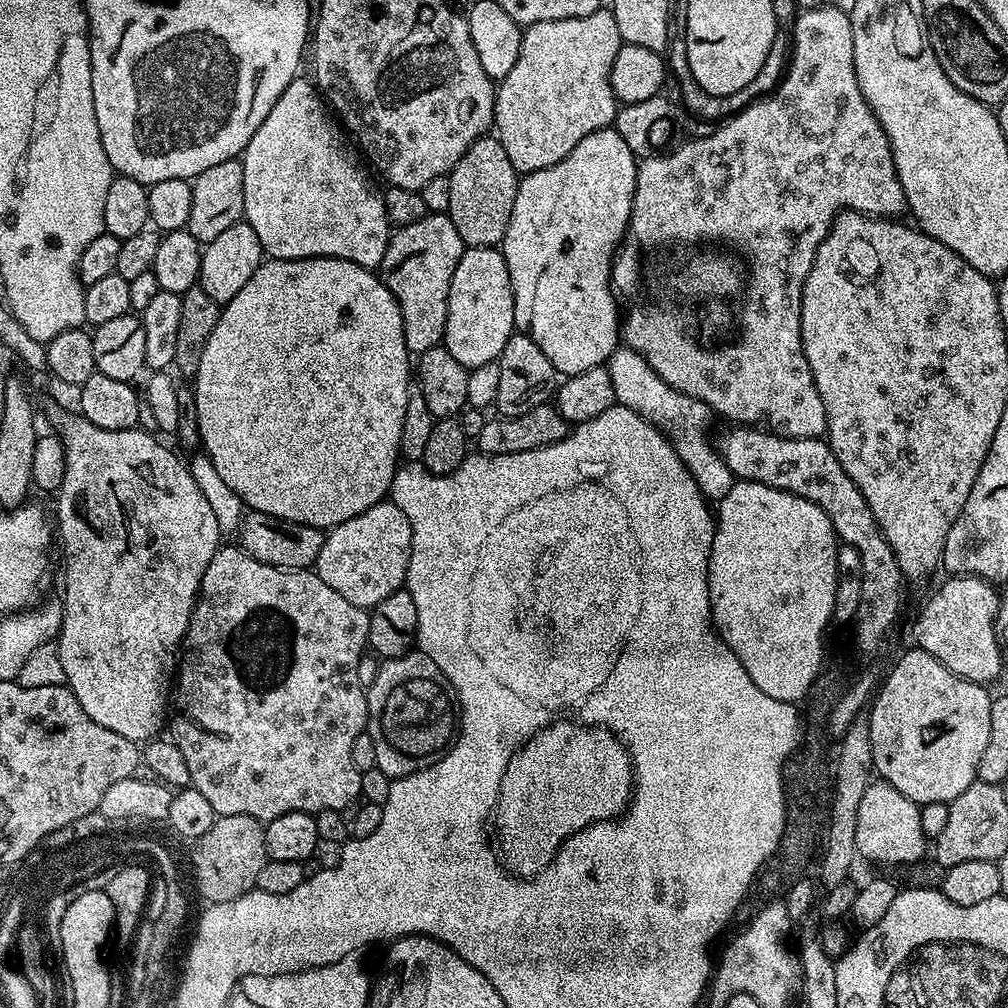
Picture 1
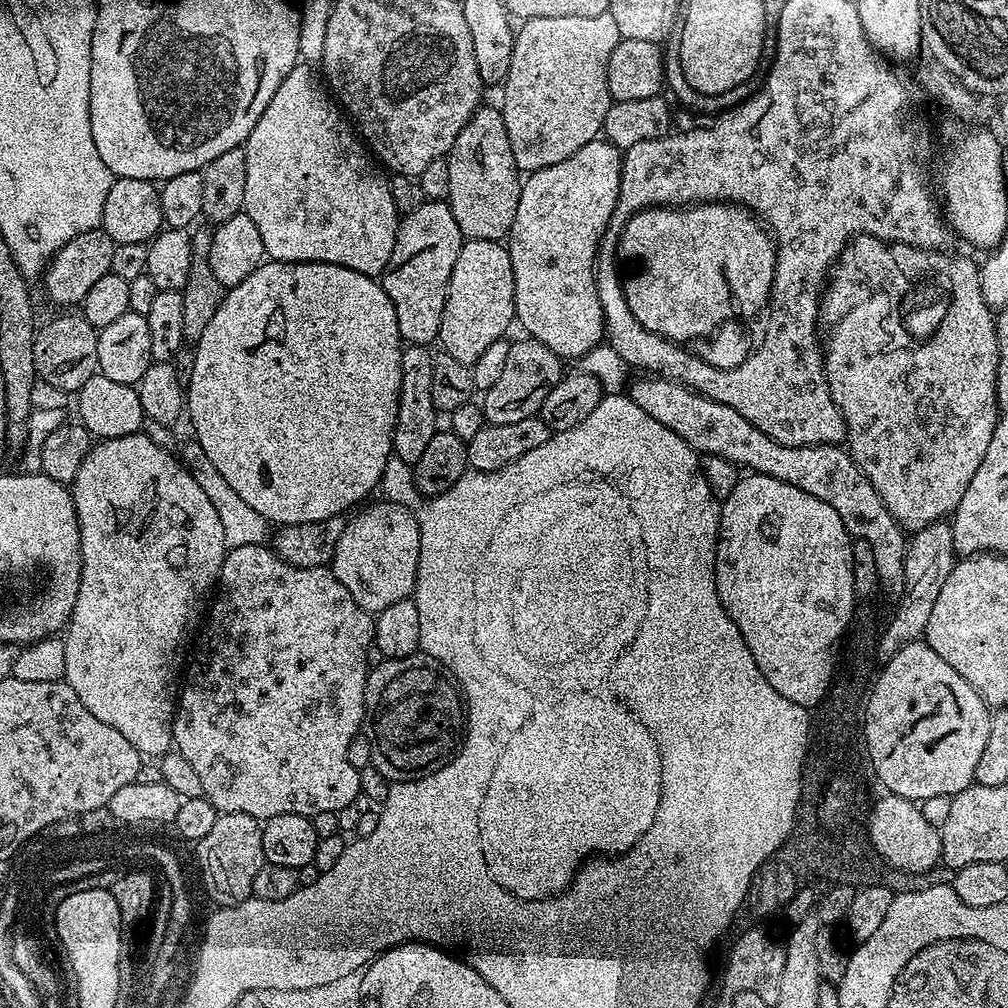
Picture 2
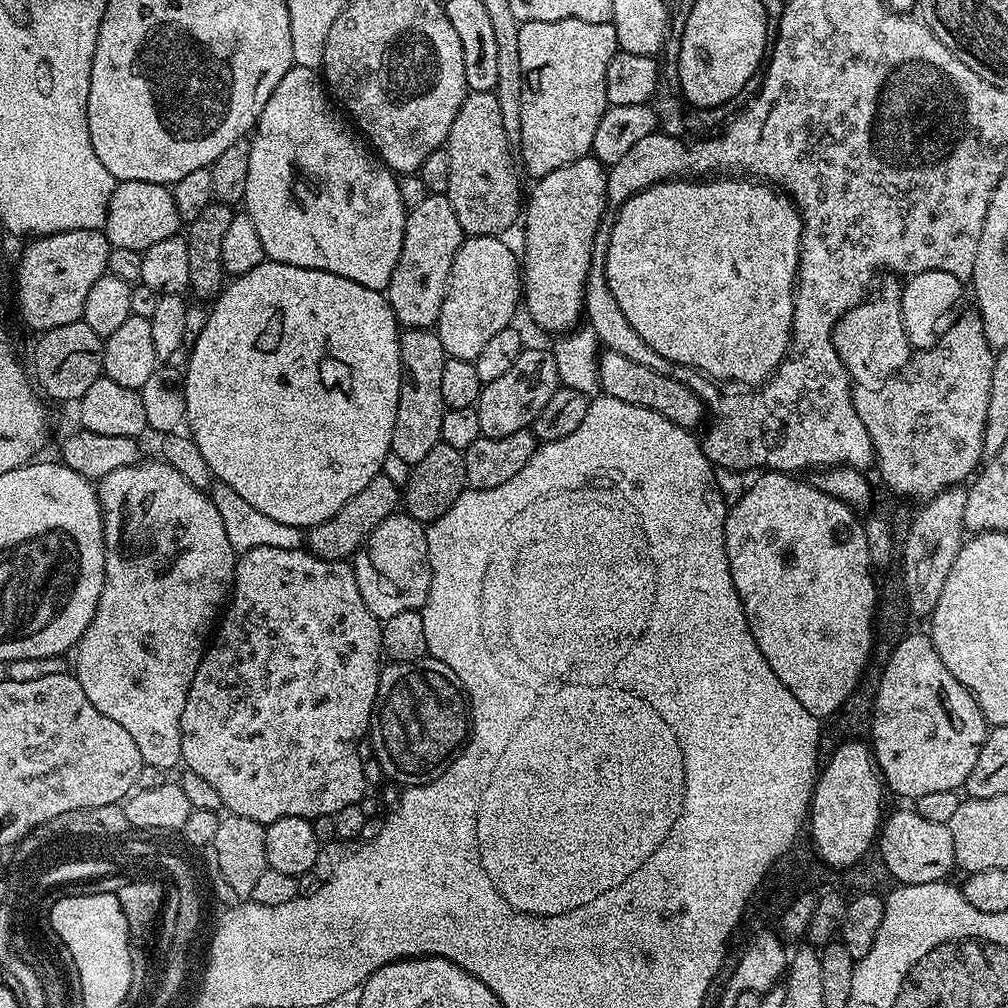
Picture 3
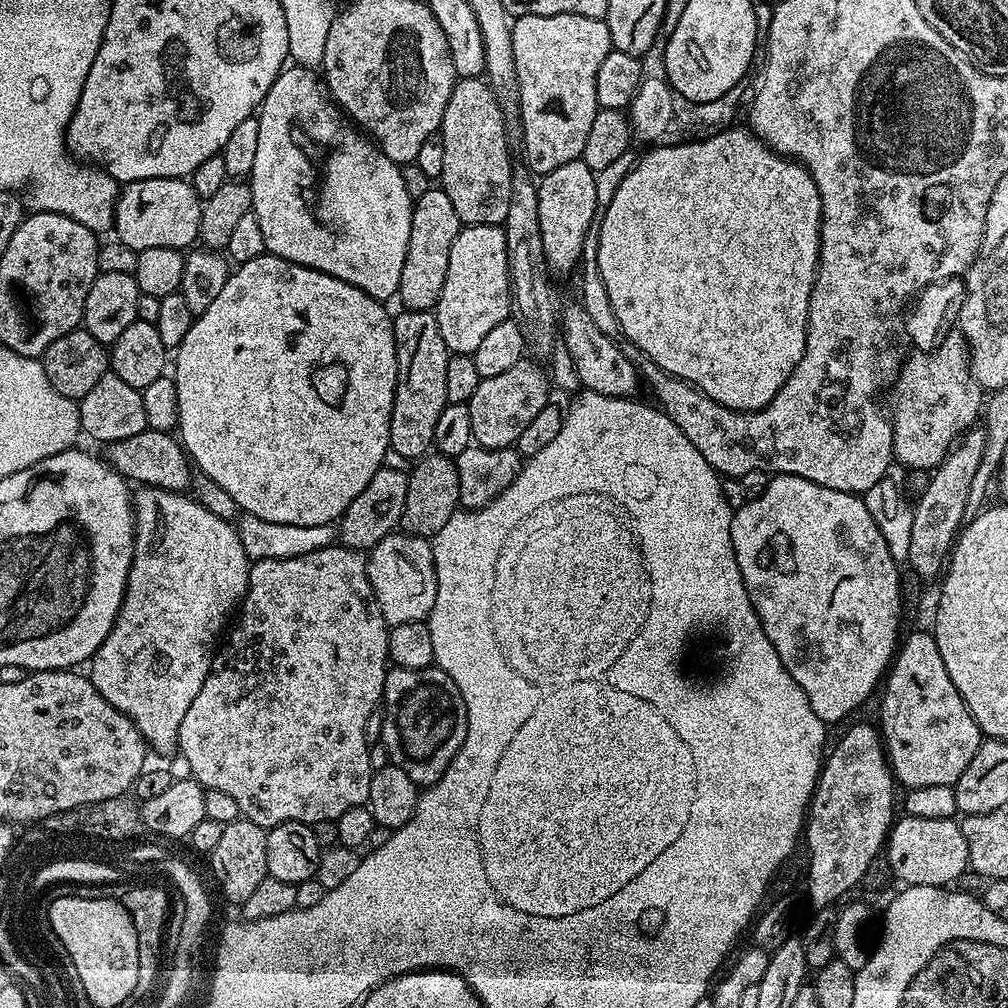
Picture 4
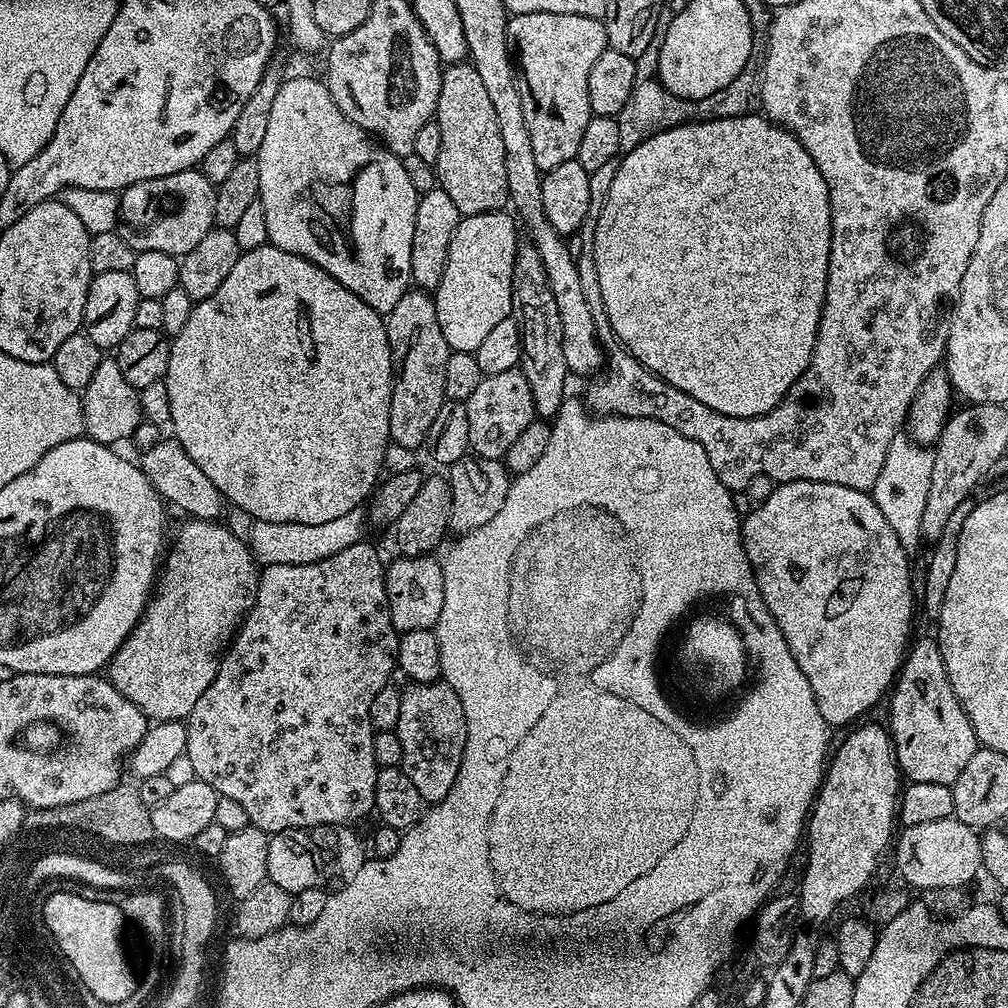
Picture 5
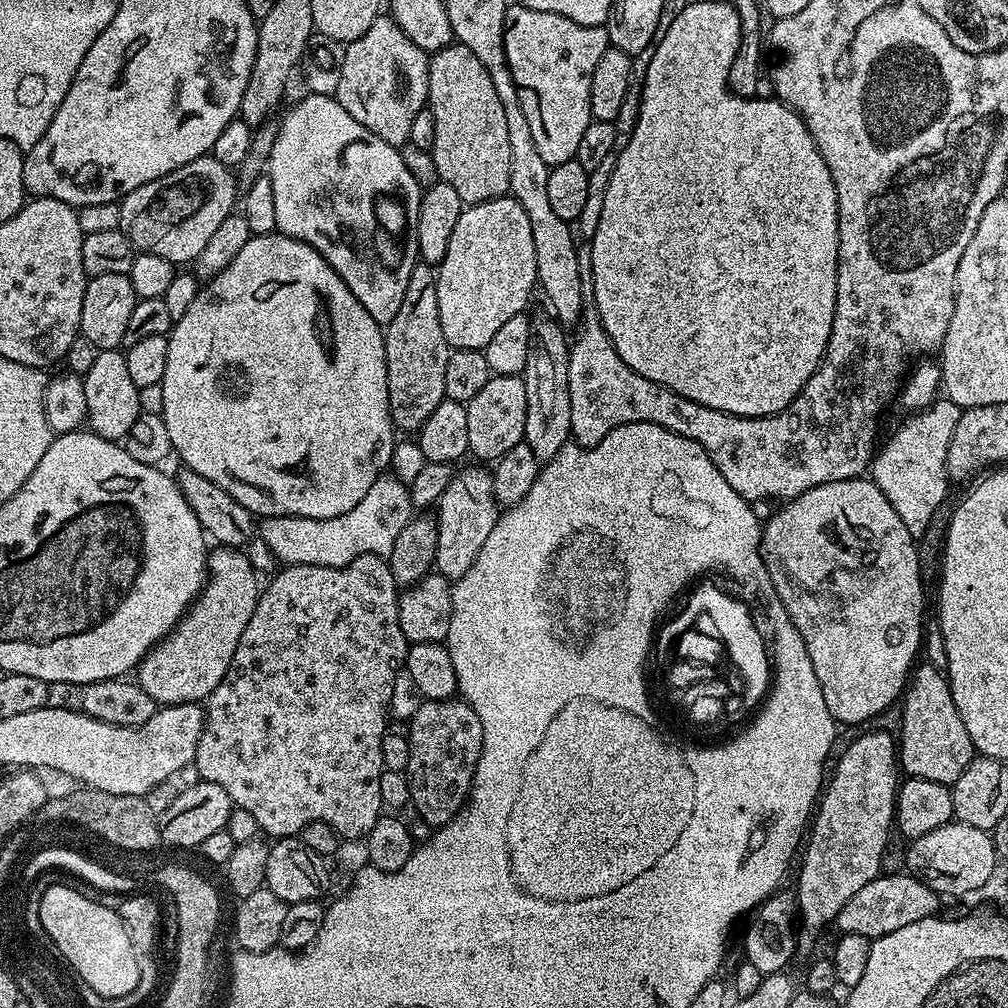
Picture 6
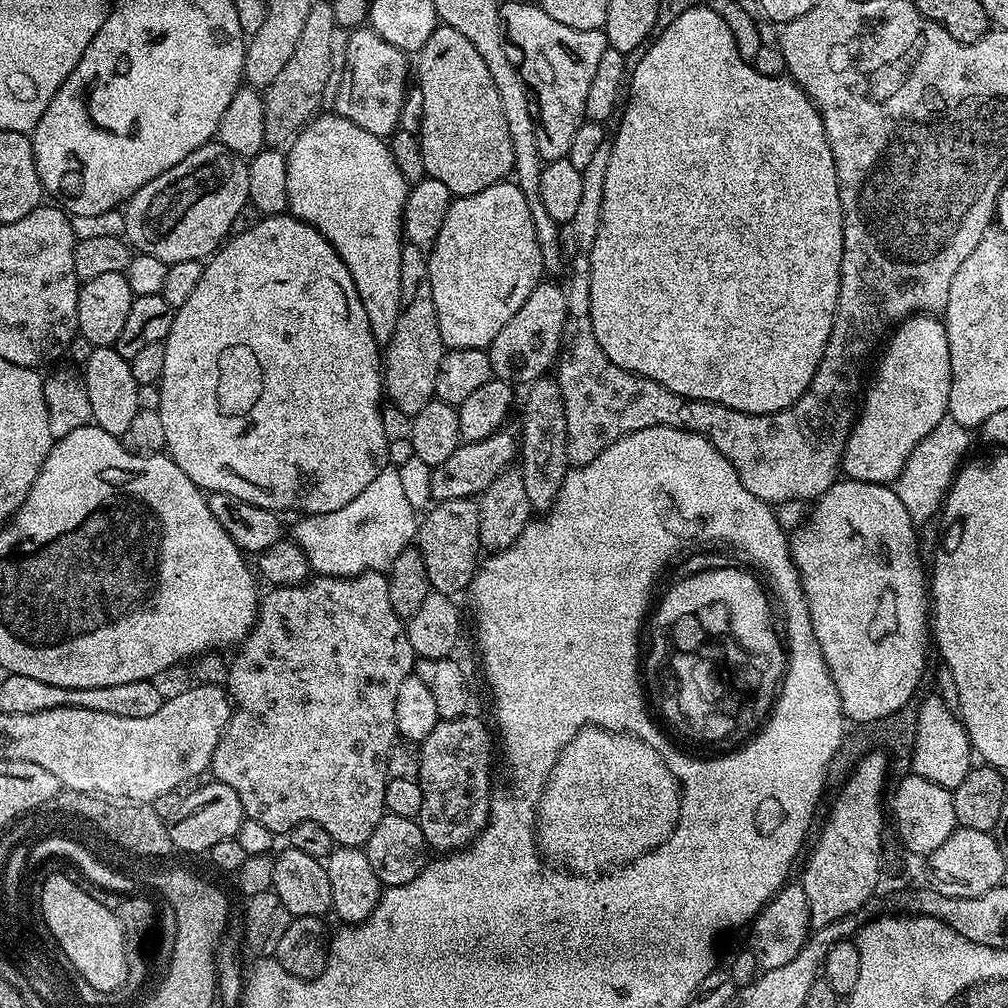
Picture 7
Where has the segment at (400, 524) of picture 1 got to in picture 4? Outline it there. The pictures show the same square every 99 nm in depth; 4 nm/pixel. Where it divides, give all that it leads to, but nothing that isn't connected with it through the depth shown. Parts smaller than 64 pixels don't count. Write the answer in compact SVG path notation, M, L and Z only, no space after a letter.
M397 530L374 545L367 553L367 557L368 581L372 587L370 596L382 619L390 626L402 622L427 621L430 610L434 610L434 594L438 594L431 543L423 536L409 536L407 532Z

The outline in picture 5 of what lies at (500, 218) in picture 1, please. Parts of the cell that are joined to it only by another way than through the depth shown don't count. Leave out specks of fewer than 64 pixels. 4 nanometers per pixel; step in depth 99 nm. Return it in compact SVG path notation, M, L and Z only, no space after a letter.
M471 62L449 64L443 74L434 117L438 130L442 130L442 151L434 165L437 185L450 194L461 217L499 212L509 199L506 150L502 147L502 130L498 130L498 114L494 114L486 86Z

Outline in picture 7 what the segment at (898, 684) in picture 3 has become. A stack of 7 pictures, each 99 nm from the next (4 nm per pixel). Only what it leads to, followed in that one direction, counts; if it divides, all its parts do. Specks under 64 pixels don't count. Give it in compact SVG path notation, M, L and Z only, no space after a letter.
M936 694L926 697L921 702L920 709L915 709L914 715L916 718L916 741L910 757L911 771L922 778L930 778L930 782L938 782L938 786L949 790L955 790L958 786L962 786L966 774L972 771L974 767L972 743L967 730L964 728L963 720L953 709L948 708L946 702Z

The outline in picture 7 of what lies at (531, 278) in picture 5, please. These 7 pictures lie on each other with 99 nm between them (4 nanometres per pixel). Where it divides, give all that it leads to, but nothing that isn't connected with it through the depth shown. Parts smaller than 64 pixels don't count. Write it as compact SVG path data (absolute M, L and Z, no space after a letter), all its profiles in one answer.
M555 378L533 380L527 385L526 392L524 421L518 431L518 467L533 513L544 514L558 498L562 482L570 471L566 454L566 406Z

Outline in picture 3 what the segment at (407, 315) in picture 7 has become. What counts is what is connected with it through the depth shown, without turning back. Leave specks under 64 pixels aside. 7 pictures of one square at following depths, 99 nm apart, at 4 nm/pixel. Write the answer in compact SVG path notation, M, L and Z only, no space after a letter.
M410 328L400 333L400 397L398 414L394 418L392 451L410 465L422 462L436 444L441 443L442 418L446 411L442 402L442 366L446 357L439 336L431 328Z

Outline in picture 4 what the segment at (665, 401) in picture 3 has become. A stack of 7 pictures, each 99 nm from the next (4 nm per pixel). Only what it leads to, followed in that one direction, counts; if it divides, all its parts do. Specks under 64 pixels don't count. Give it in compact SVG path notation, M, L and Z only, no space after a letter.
M579 302L568 304L565 308L563 305L562 342L570 354L581 389L607 396L632 398L637 395L636 391L642 388L640 372L634 366L634 362L630 362L630 358L622 354L620 344L613 337L602 334L602 330L594 326L590 314L586 314L583 304Z

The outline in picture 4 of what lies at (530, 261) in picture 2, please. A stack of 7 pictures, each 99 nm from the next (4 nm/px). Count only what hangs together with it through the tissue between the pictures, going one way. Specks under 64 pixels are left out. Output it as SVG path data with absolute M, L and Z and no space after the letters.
M583 159L575 160L574 162L566 162L566 166L558 166L558 170L550 170L543 173L538 180L538 222L542 230L542 246L546 254L546 262L549 269L553 273L568 272L577 267L580 262L580 255L582 254L582 242L586 242L586 230L590 230L597 223L598 220L598 190L596 189L596 173L590 170L590 166L584 164Z

